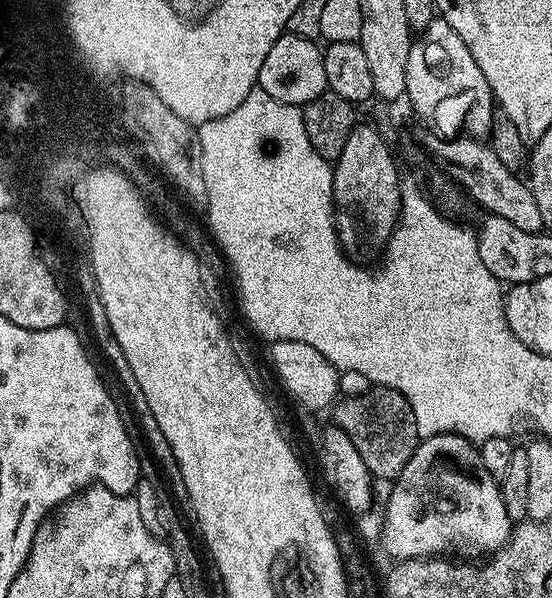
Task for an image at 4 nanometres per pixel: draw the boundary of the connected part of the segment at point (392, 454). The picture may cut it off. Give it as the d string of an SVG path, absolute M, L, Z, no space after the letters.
M371 388L365 394L343 397L333 410L333 425L339 426L348 440L356 444L356 452L360 452L360 460L368 464L370 475L378 480L397 478L420 441L416 416L412 416L412 408L404 395L395 390Z

